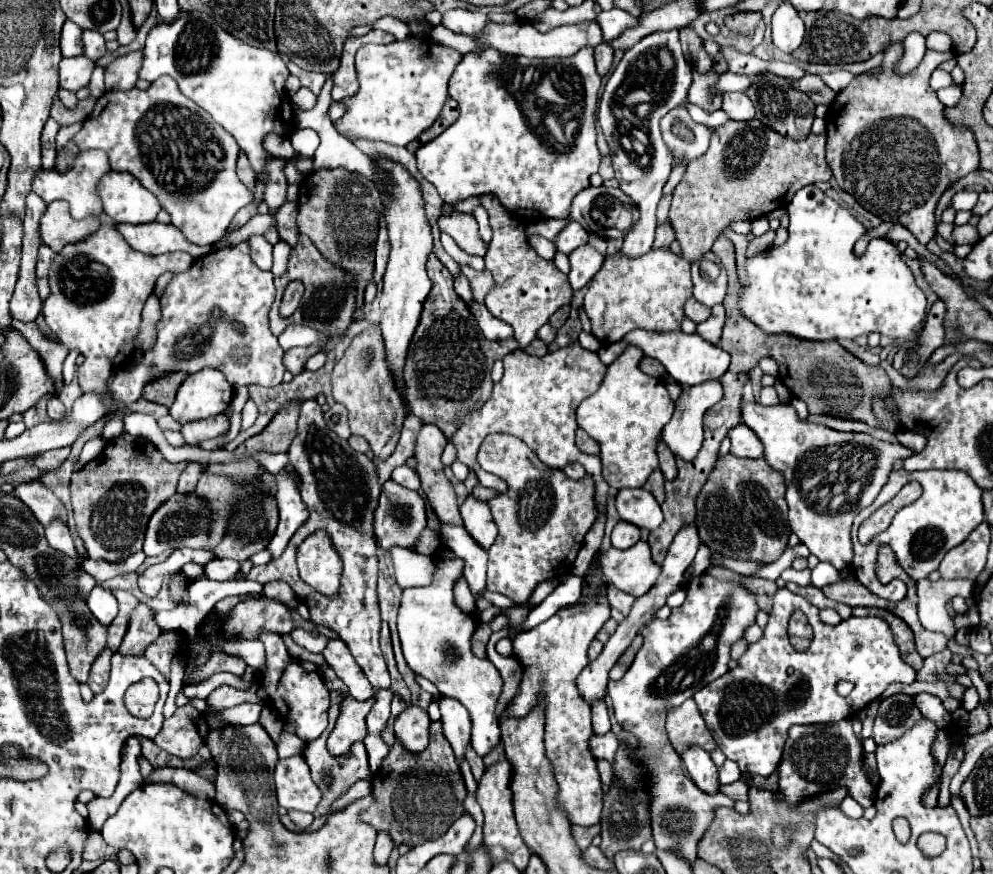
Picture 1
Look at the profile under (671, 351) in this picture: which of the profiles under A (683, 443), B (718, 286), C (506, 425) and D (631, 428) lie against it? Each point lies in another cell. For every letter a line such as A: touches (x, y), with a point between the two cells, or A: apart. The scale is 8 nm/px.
A: touches (701, 383)
B: apart
C: touches (601, 360)
D: touches (622, 351)

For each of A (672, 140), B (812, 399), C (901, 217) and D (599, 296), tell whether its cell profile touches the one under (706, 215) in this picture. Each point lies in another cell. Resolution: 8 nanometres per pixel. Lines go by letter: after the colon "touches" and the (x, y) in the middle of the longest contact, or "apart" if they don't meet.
A: touches (706, 149)
B: touches (715, 240)
C: touches (825, 156)
D: touches (685, 259)

